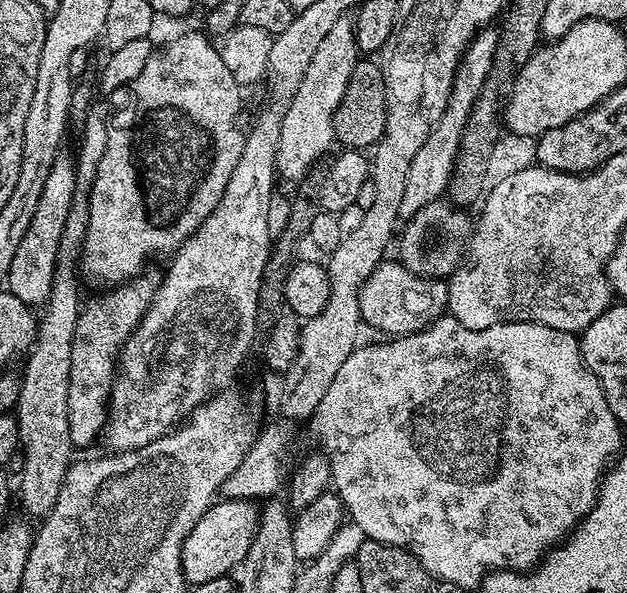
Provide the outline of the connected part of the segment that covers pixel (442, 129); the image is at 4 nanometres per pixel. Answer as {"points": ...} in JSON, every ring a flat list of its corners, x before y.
{"points":[[492,28,481,30,469,44,468,51,460,61,460,67,456,69,456,79,448,97,446,112,442,112,438,124,432,126,430,136,426,136,426,144,418,148,414,161,410,163,410,173,406,175,406,189,402,195,401,219,412,218,422,208,426,208,426,204,445,197,448,182,455,168,455,160,459,154,460,137,463,136,463,130,467,126,471,106,479,100,483,86,490,82,492,62,497,47,498,34]]}

